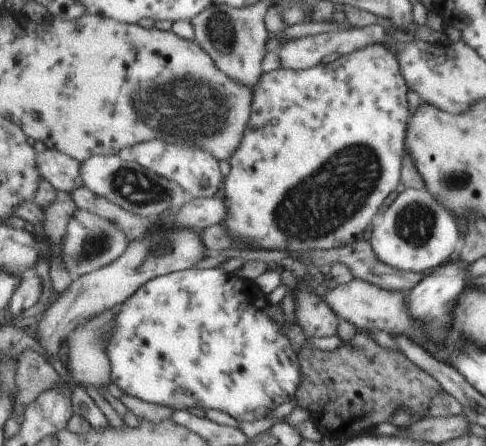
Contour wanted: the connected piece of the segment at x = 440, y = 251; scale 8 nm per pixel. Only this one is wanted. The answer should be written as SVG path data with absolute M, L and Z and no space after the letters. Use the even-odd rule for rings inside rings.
M405 188L373 222L369 243L377 259L393 269L427 273L458 256L461 233L457 215L441 206L427 190Z

